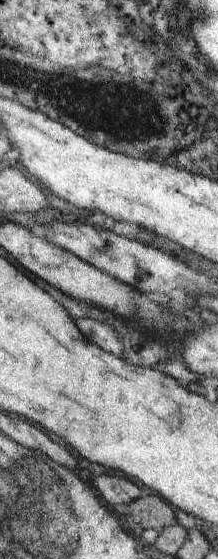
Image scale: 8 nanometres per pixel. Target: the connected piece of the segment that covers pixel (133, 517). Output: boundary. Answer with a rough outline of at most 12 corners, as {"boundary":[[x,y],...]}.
{"boundary":[[157,496],[121,506],[121,521],[161,532],[178,524],[172,506]]}

